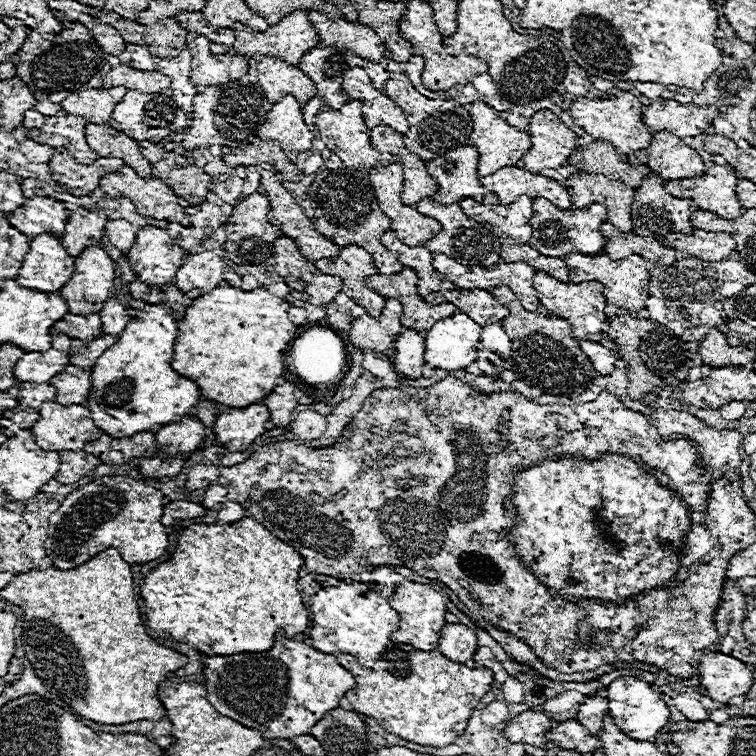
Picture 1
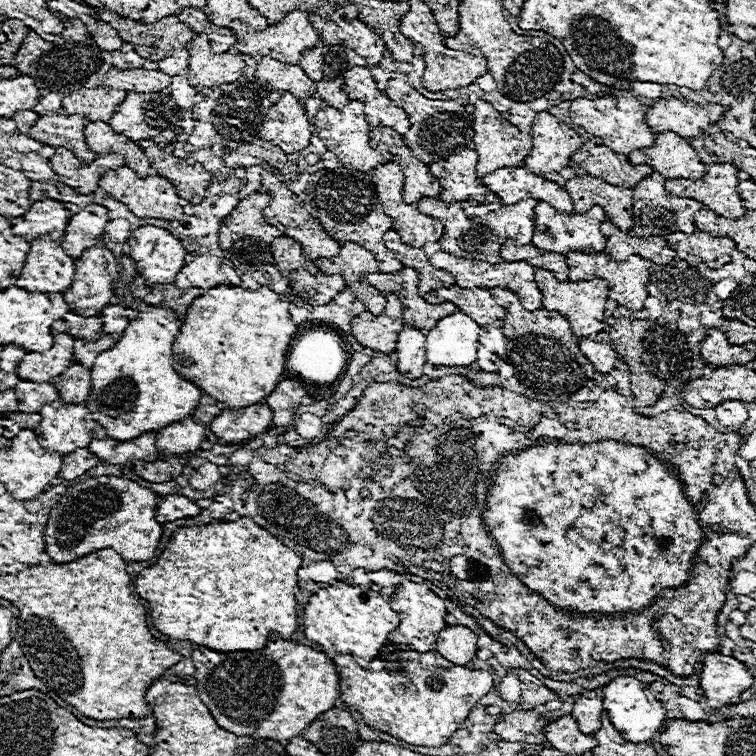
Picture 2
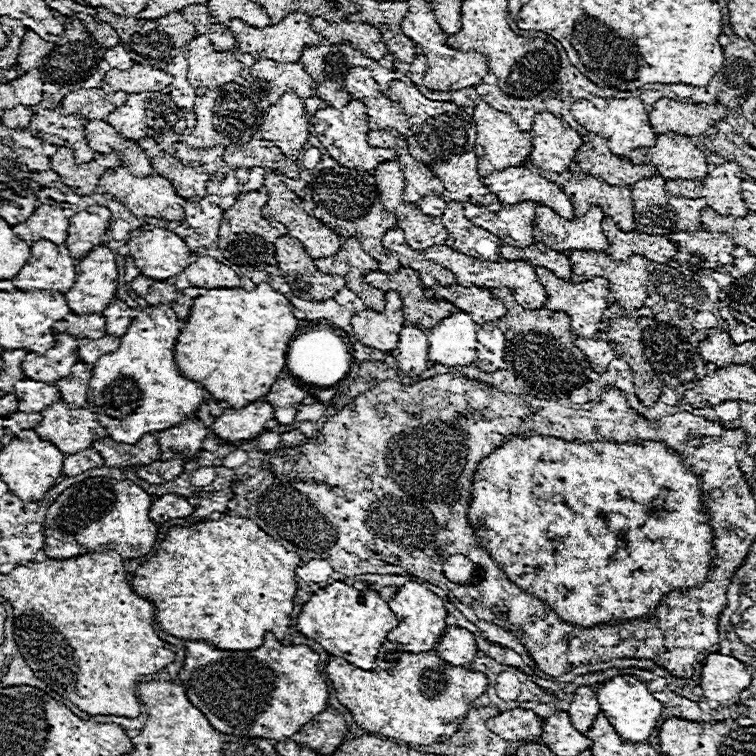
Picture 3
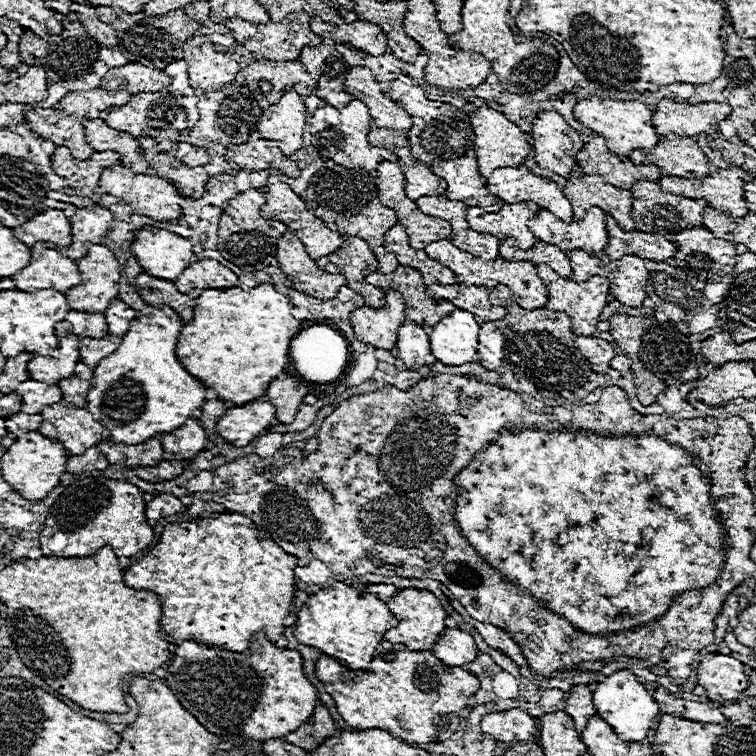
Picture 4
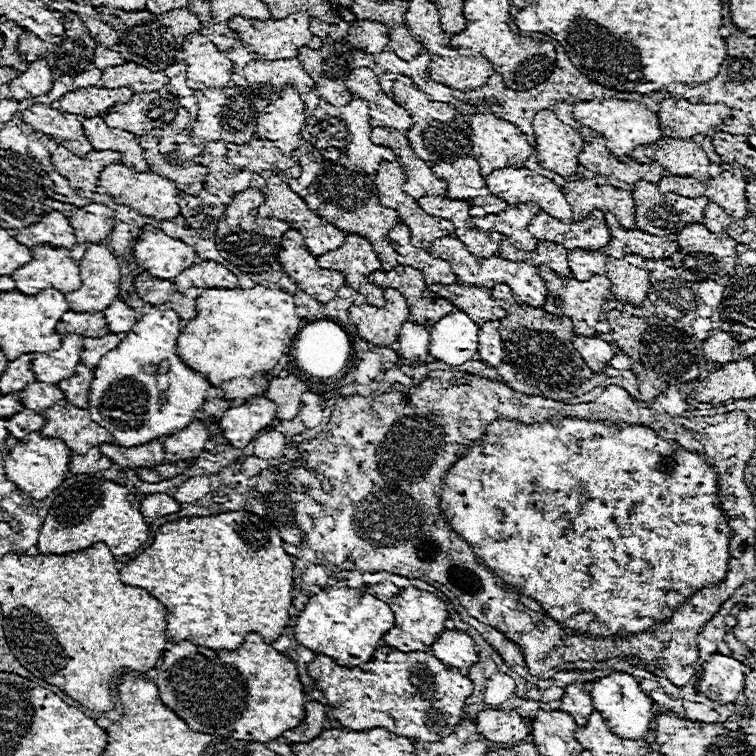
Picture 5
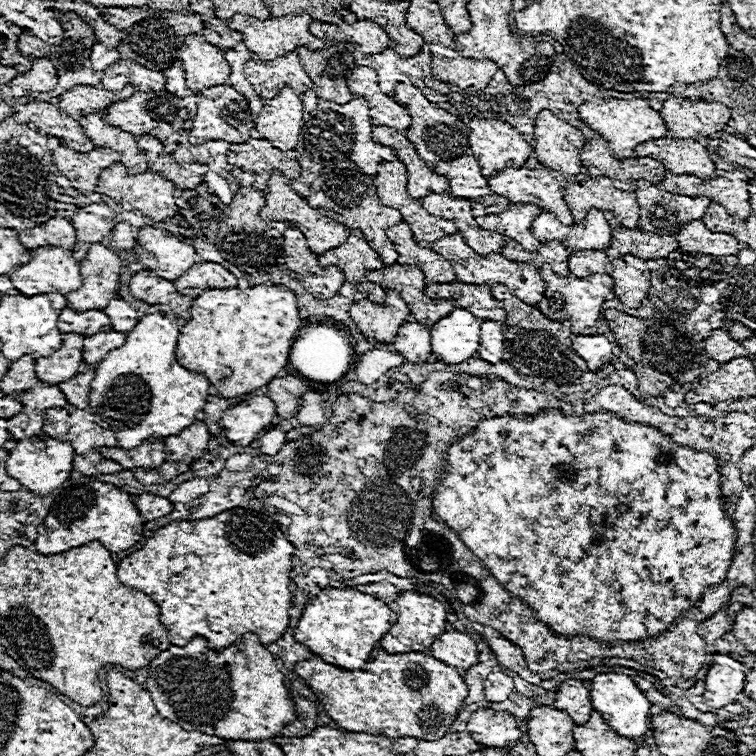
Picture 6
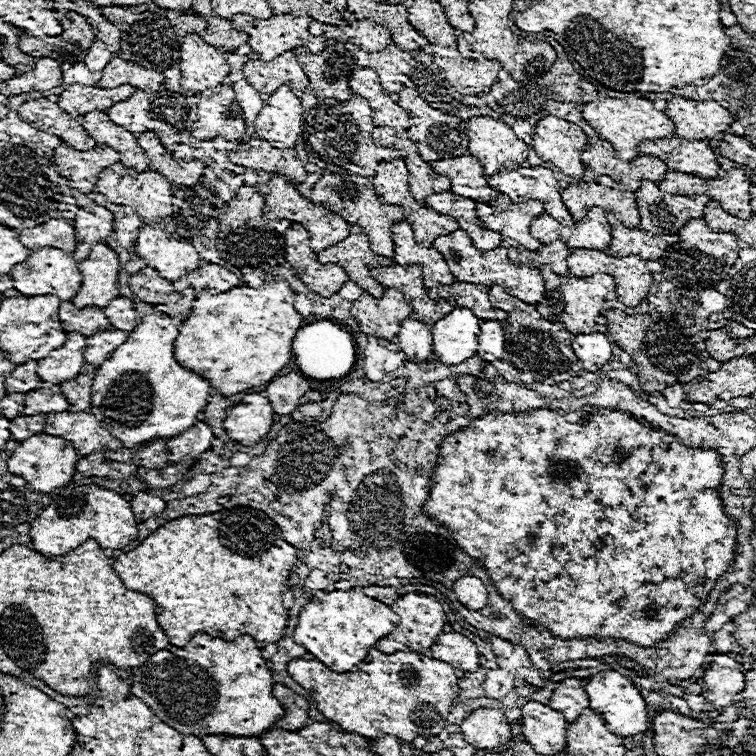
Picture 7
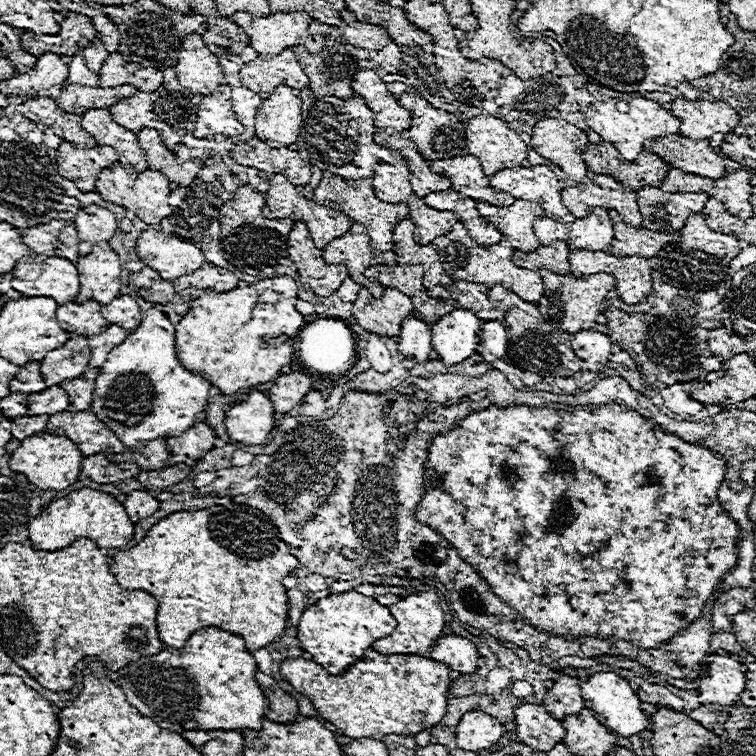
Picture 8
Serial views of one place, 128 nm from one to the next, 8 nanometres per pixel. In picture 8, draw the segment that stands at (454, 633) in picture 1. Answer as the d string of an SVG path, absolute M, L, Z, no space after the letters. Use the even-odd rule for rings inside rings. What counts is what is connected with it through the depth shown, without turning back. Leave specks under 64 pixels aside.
M440 636L434 644L434 648L428 652L430 658L434 658L436 662L446 664L450 670L456 670L460 674L472 674L478 668L480 662L480 654L478 648L462 638L462 636Z

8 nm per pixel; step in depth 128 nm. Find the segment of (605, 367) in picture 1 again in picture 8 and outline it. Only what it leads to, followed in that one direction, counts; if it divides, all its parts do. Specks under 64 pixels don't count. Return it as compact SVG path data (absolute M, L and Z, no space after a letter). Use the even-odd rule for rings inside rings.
M580 330L572 336L572 350L580 360L588 364L588 370L596 372L606 366L606 362L610 362L610 336L596 330Z

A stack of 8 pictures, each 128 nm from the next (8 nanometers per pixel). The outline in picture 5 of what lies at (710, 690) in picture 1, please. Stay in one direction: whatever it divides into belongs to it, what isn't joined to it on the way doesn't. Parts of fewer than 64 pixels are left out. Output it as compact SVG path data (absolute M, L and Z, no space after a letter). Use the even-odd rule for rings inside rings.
M712 654L702 664L698 692L718 704L732 704L744 692L744 664L732 656Z

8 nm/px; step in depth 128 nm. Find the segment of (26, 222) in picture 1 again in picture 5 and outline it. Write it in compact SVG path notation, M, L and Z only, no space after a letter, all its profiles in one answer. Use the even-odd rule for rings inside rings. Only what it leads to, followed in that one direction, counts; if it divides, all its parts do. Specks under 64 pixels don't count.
M62 212L46 214L38 224L30 224L18 230L16 240L34 248L38 244L54 244L56 248L72 248L76 244L74 228Z

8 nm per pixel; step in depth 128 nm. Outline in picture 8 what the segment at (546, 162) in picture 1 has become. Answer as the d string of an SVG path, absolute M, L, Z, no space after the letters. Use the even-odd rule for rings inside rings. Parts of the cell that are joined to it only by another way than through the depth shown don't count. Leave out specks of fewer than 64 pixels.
M542 118L532 130L530 146L556 166L560 166L572 180L580 182L588 168L582 162L582 148L588 148L586 134L562 118Z

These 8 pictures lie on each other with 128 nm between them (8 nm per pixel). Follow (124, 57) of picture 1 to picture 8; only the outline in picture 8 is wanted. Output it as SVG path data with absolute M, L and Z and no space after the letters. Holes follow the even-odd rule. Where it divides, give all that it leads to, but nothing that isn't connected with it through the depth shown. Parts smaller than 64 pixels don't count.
M96 38L88 48L84 48L82 56L84 56L84 60L86 60L86 66L88 66L94 74L98 74L100 68L102 68L102 64L104 64L104 60L106 60L106 56L108 56L108 52L106 52L104 44Z

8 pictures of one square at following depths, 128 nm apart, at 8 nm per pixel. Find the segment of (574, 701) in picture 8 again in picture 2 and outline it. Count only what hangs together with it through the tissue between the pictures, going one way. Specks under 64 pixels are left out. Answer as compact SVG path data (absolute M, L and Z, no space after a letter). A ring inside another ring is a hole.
M584 690L580 698L574 702L572 710L574 720L578 720L578 728L586 734L594 734L600 730L600 716L602 716L602 696L594 690Z

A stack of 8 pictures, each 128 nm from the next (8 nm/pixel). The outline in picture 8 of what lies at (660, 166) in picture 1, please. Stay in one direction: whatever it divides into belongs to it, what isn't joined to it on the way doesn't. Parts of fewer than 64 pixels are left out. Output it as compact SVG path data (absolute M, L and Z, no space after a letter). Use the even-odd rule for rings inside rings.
M671 134L658 140L646 140L644 150L654 152L670 164L670 168L678 168L682 172L706 176L710 180L726 174L722 156L710 148L708 140L692 140L680 134Z

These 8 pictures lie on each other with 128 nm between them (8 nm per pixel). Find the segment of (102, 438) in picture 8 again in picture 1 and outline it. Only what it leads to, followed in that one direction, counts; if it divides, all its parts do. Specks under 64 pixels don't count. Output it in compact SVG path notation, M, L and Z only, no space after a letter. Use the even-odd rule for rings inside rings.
M46 402L38 408L40 418L30 428L36 444L42 450L84 448L86 440L94 440L102 430L90 418L90 410L80 404L62 406L58 402Z

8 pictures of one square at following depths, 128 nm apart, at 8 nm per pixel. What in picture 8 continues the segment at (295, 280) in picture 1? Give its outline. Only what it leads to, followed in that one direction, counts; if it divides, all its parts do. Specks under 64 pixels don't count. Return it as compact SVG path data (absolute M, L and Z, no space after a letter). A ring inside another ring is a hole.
M294 222L288 234L288 258L294 262L300 274L300 282L306 290L318 296L330 296L348 278L348 270L342 264L326 264L322 250L310 240L306 224Z

